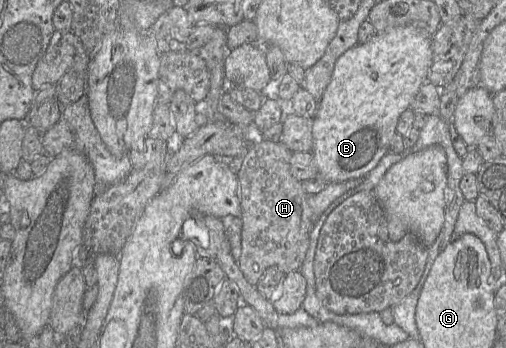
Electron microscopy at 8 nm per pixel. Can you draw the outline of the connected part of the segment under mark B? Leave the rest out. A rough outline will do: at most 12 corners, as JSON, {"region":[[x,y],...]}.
{"region":[[414,26],[335,63],[313,117],[328,183],[390,151],[432,63]]}

